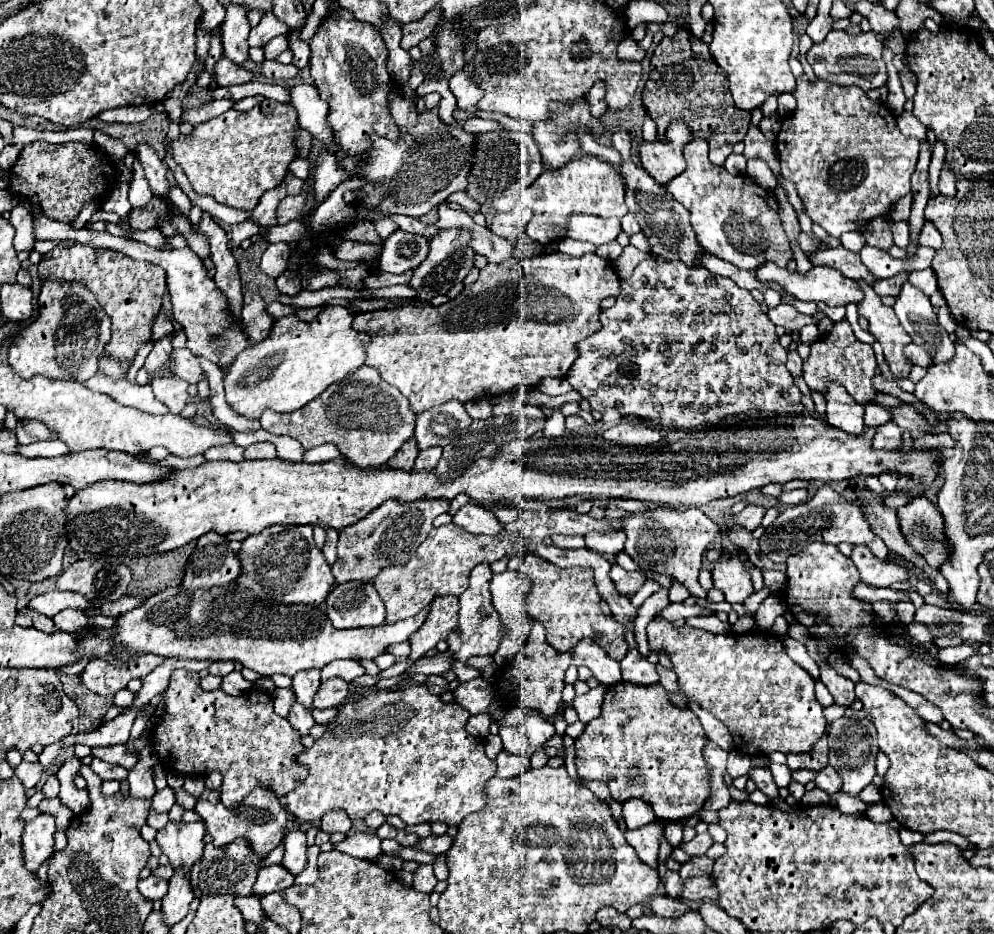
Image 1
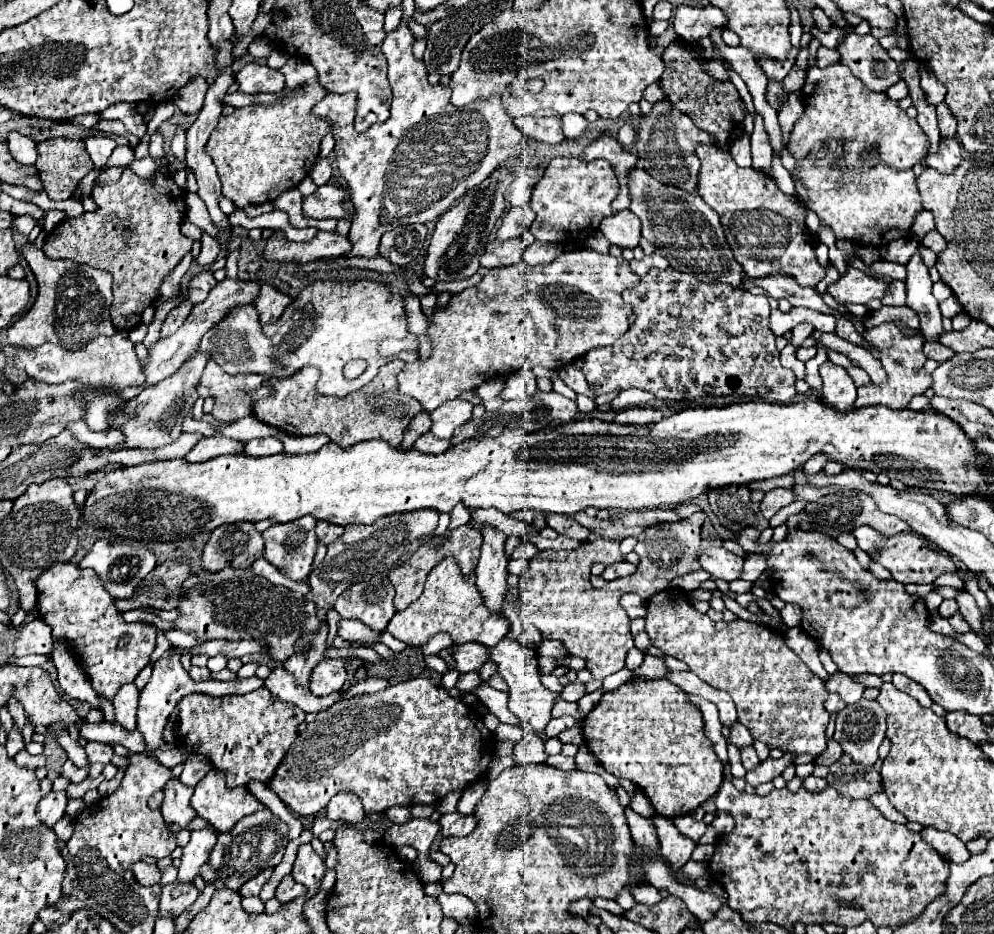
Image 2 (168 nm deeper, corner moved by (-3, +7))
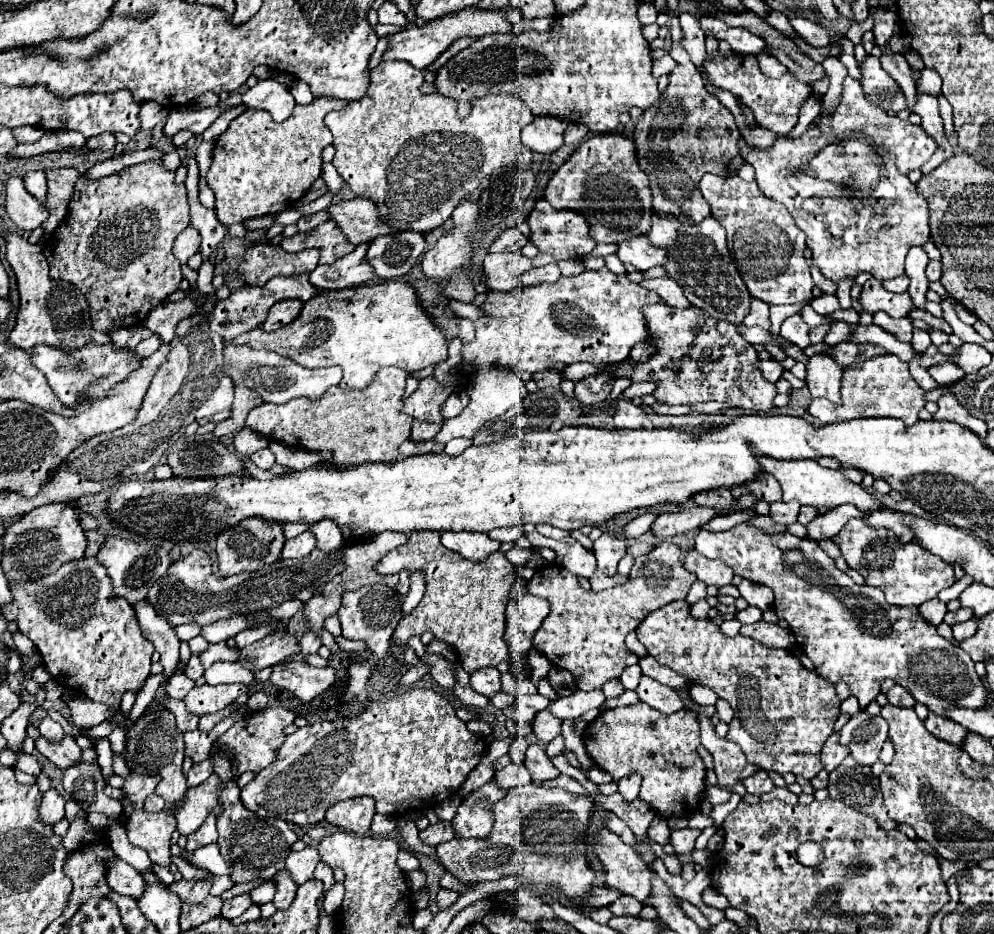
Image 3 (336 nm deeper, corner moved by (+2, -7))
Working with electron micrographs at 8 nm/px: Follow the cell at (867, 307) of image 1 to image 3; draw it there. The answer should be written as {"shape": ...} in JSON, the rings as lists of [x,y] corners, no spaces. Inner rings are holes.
{"shape":[[[876,355],[870,359],[856,359],[852,365],[844,367],[842,377],[842,403],[832,405],[828,399],[814,399],[810,403],[810,415],[816,417],[820,425],[840,423],[860,417],[896,417],[906,425],[918,421],[918,411],[924,409],[926,391],[914,381],[908,371],[908,363],[902,363],[896,355]]]}

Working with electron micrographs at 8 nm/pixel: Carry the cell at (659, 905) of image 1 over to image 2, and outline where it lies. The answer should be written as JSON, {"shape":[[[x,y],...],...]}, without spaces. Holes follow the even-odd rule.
{"shape":[[[647,883],[633,885],[629,891],[631,891],[633,899],[635,899],[637,903],[643,903],[643,905],[655,905],[655,903],[659,903],[659,901],[661,901],[661,895],[659,895],[659,891],[657,891],[655,887],[647,885]]]}

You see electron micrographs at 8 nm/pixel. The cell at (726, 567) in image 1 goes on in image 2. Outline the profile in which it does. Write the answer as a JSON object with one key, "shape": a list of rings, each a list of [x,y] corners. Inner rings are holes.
{"shape":[[[705,547],[699,553],[699,563],[701,567],[711,573],[713,579],[723,579],[723,581],[735,581],[739,579],[743,559],[737,557],[735,553],[727,551],[725,547]]]}

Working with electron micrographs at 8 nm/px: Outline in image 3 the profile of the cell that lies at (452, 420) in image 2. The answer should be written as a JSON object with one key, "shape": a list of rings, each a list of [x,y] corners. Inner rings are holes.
{"shape":[[[482,367],[480,371],[476,371],[476,375],[472,375],[470,381],[476,381],[476,385],[470,383],[470,385],[466,387],[466,393],[468,393],[468,397],[470,397],[468,407],[466,407],[458,417],[446,419],[446,421],[442,423],[442,429],[440,429],[438,435],[434,437],[436,443],[446,445],[446,443],[448,443],[450,439],[454,439],[454,437],[468,437],[468,439],[472,439],[474,431],[476,431],[482,423],[486,423],[486,421],[490,421],[490,419],[494,419],[494,417],[506,413],[506,411],[508,411],[510,407],[514,407],[514,405],[522,405],[522,399],[524,399],[524,395],[526,395],[526,387],[524,387],[522,379],[520,379],[514,371],[504,371],[502,367]]]}

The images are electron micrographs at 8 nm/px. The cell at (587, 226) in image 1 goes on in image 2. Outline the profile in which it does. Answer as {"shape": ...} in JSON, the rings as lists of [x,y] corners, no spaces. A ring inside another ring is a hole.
{"shape":[[[619,211],[611,217],[605,217],[599,225],[599,231],[621,249],[635,249],[641,241],[641,221],[631,211]]]}

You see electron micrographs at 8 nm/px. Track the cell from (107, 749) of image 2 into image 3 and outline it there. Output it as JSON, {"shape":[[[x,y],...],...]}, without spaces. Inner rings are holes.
{"shape":[[[38,737],[36,739],[36,749],[46,757],[50,759],[56,767],[60,769],[68,769],[68,767],[74,767],[74,765],[80,765],[80,747],[76,745],[74,737],[64,737],[62,743],[48,743],[48,739],[44,737]]]}

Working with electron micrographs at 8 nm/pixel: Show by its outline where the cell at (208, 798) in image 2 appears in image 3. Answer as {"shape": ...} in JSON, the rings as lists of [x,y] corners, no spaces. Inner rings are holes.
{"shape":[[[210,775],[198,787],[188,789],[186,797],[184,797],[186,801],[176,815],[178,831],[182,835],[190,835],[204,823],[204,819],[210,813],[220,817],[224,809],[222,809],[222,803],[220,803],[218,795],[220,795],[220,779],[216,775]]]}

